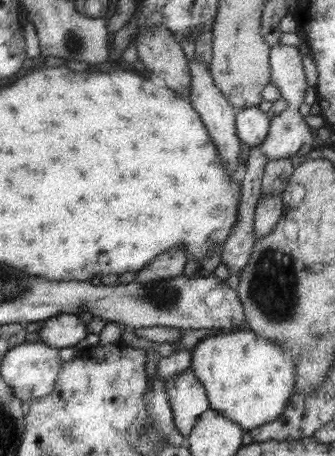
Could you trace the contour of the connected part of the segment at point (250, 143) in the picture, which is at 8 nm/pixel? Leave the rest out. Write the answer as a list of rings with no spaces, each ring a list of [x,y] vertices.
[[[252,106],[252,108],[242,108],[238,112],[235,124],[240,140],[243,140],[249,149],[254,148],[254,146],[261,146],[268,134],[268,128],[271,127],[271,120],[258,107]]]

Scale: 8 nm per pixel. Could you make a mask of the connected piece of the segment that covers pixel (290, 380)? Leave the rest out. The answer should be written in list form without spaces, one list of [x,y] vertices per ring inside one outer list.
[[[249,328],[207,335],[200,339],[190,352],[192,354],[190,369],[204,385],[210,409],[236,421],[236,424],[239,424],[240,428],[246,432],[274,422],[286,410],[288,400],[292,400],[294,397],[297,368],[295,360],[287,350],[281,348],[275,341],[261,337]]]

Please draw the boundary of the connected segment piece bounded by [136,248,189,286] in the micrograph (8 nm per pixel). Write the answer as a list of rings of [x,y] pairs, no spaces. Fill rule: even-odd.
[[[172,248],[142,267],[138,271],[136,282],[148,286],[153,285],[156,280],[181,276],[188,260],[189,253],[186,248]]]

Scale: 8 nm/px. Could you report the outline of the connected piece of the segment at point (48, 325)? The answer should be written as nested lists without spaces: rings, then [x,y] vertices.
[[[64,313],[41,322],[37,334],[51,348],[76,347],[86,336],[86,323],[77,315]]]

